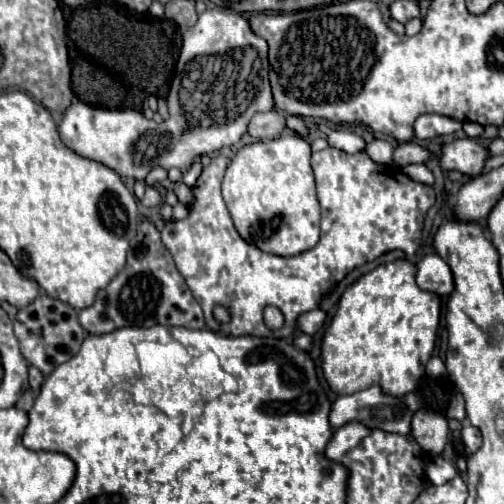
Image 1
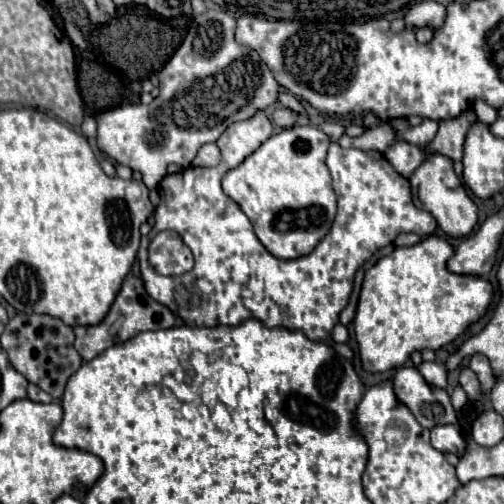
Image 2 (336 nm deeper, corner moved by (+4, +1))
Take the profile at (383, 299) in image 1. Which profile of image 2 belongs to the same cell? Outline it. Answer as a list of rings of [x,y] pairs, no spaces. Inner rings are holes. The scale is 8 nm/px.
[[[430,235],[412,247],[396,247],[390,255],[378,259],[378,263],[366,271],[356,315],[352,321],[358,343],[358,355],[364,371],[384,373],[404,365],[414,351],[438,351],[440,347],[454,341],[480,315],[486,313],[492,301],[492,285],[482,277],[450,273],[446,269],[446,259],[450,257],[452,245],[446,239]]]

